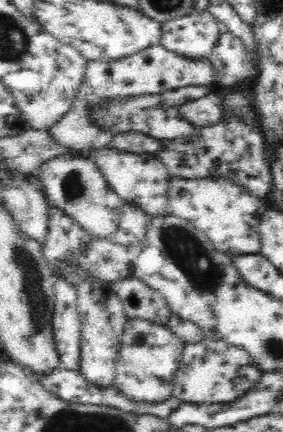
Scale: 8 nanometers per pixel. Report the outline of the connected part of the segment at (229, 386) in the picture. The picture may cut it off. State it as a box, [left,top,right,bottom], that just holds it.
[173,337,262,403]

